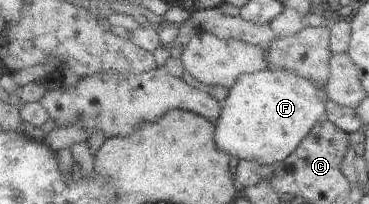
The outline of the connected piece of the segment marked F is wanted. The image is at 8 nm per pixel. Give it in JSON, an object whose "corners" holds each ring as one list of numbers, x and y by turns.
{"corners":[[287,69,265,70,239,77,222,101,222,116,215,123,218,148,240,161,273,165,297,151,317,124,327,119,330,95,325,87]]}

